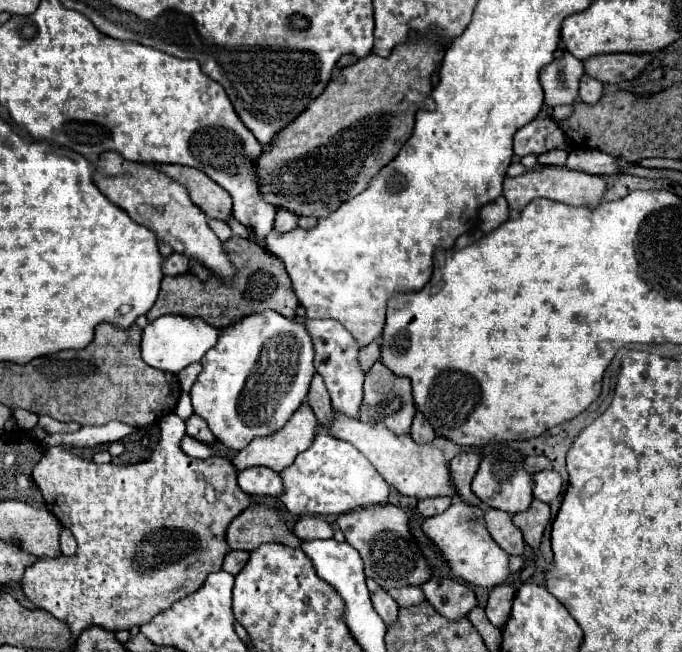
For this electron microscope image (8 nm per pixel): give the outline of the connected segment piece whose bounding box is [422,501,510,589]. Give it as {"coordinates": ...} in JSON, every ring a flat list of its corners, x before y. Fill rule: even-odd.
{"coordinates":[[452,503,444,513,434,515,424,521,424,533,442,549,452,573,472,585,486,589,506,583,510,577,510,555,490,537,484,525,484,509,468,503]]}

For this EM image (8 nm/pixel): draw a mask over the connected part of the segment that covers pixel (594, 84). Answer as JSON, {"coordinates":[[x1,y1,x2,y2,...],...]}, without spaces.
{"coordinates":[[584,75,580,79,580,99,584,103,596,103,602,95,602,83,598,79,592,79,590,75]]}

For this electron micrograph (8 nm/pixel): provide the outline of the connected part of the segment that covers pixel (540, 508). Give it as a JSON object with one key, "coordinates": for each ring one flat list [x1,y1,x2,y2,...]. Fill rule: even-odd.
{"coordinates":[[534,499,532,505,526,511,516,513,512,517,516,527,520,527,520,531,524,535,524,541,532,549,540,547,542,533,544,533,544,527,548,525,548,519,550,519,550,507,546,503,540,503,538,499]]}

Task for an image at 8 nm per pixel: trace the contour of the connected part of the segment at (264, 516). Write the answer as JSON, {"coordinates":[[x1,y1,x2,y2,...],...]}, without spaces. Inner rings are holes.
{"coordinates":[[256,503,244,509,228,527,226,543,230,549,254,551,262,543,282,543,288,547,300,547,300,539,292,535,278,513,266,505]]}

